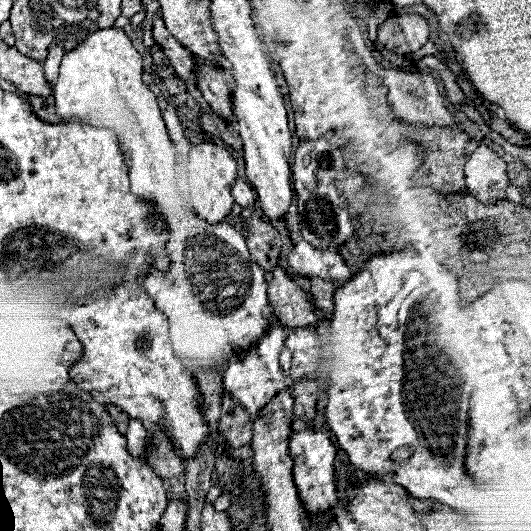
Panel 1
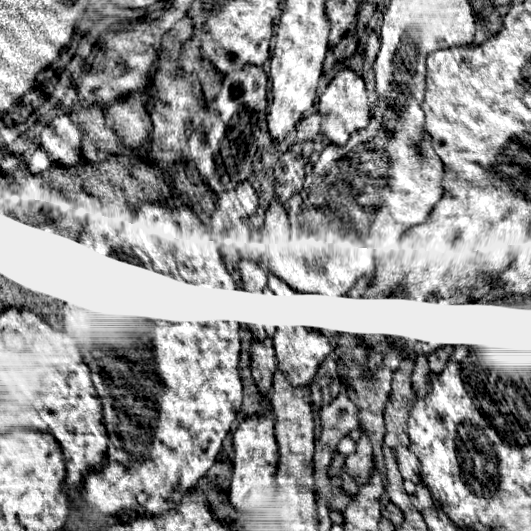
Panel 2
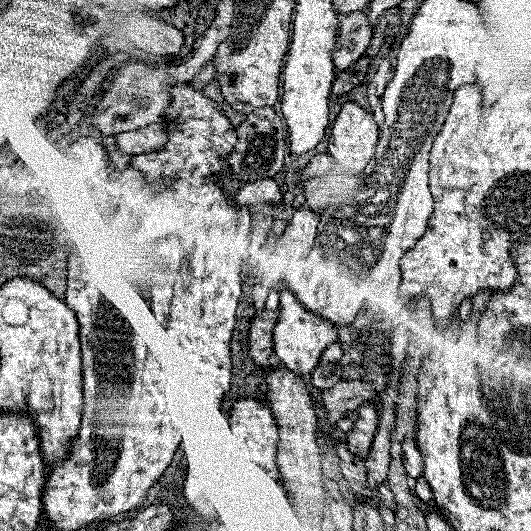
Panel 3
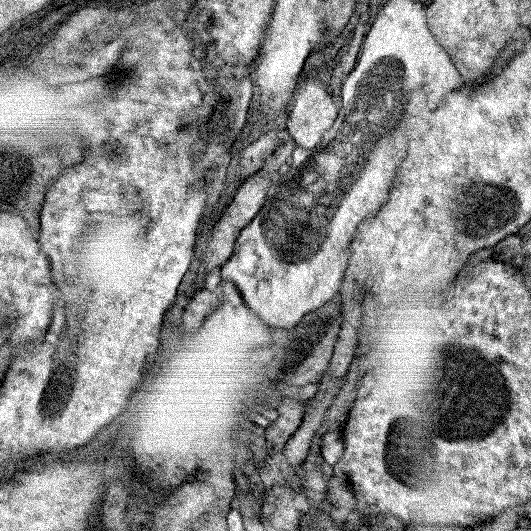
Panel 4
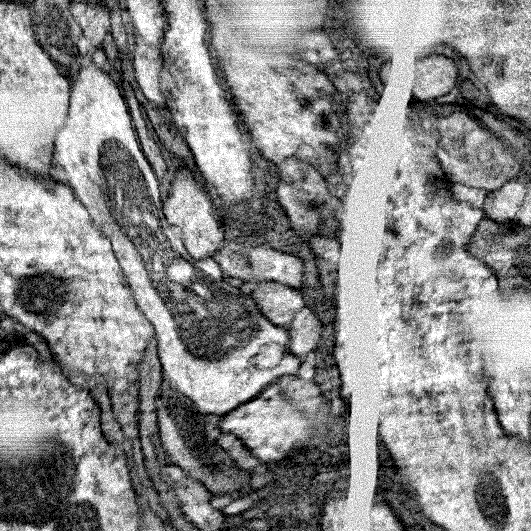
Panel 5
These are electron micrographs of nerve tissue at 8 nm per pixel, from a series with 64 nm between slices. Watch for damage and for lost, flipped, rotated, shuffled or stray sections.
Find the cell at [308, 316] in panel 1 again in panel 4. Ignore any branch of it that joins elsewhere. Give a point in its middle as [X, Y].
[250, 196]

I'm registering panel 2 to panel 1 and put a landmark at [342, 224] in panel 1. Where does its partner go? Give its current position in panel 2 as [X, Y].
[207, 179]

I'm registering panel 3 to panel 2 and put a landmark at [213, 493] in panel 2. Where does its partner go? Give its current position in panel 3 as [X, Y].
[173, 484]

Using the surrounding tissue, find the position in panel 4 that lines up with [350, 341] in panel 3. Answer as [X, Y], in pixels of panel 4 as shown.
[286, 346]

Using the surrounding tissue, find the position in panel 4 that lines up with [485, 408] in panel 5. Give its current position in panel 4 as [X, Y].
[64, 308]

